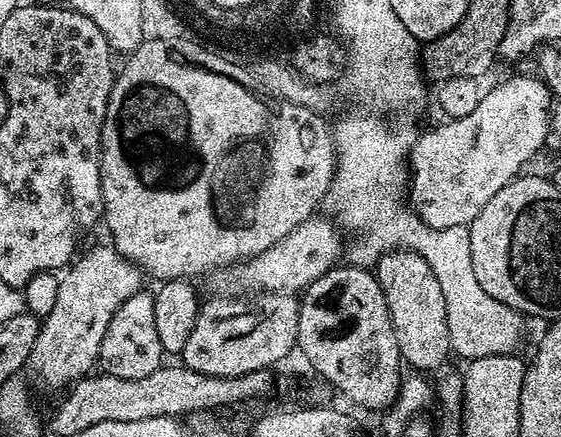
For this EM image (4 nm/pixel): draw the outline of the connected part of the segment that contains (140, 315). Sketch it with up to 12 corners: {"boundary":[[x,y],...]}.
{"boundary":[[138,290],[111,316],[99,366],[143,380],[163,365],[155,300]]}

